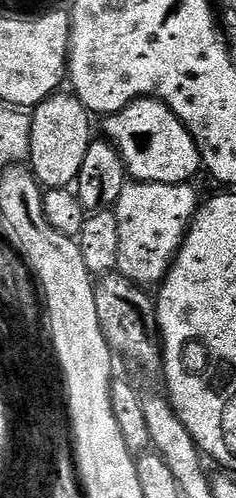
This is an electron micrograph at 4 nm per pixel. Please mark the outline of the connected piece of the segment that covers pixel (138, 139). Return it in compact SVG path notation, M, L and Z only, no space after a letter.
M135 99L122 111L108 116L104 123L104 138L116 147L125 163L126 172L138 183L188 183L194 178L192 175L196 171L202 170L201 154L191 133L183 125L183 121L179 121L179 117L171 113L168 105L157 99Z

